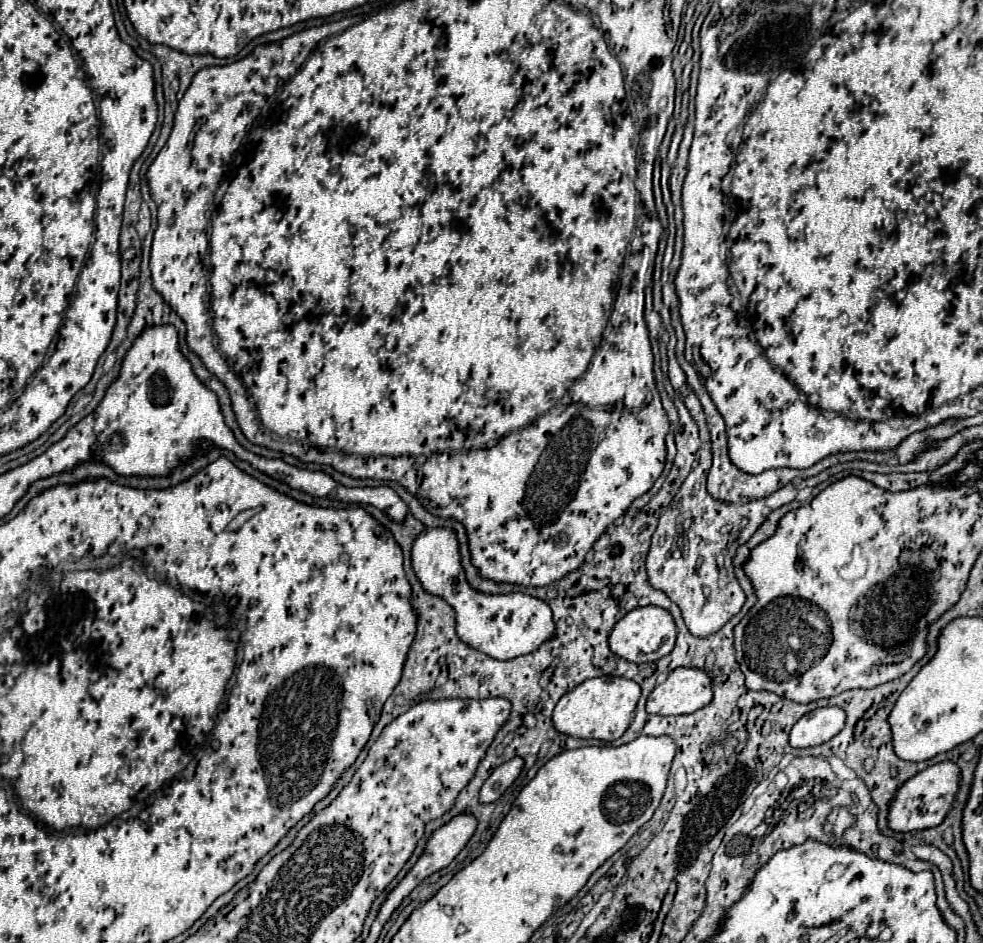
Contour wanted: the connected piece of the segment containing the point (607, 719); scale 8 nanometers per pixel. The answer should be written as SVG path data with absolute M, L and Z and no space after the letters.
M615 675L587 679L559 699L553 711L553 725L559 733L571 737L579 737L579 739L595 737L595 739L615 741L629 727L639 695L641 695L641 687L631 679L623 679Z

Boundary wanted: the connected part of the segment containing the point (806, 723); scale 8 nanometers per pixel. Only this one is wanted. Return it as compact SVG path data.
M841 707L815 709L795 723L789 733L791 747L813 747L835 737L845 725L845 711Z

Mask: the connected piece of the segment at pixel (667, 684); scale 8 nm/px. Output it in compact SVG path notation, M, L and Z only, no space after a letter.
M677 667L663 683L651 691L645 707L647 713L683 715L705 707L711 699L711 679L705 671L693 667Z

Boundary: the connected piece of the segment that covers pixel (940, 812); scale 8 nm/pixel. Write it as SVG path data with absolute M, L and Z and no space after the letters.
M943 761L937 765L925 767L923 771L907 779L907 783L899 787L899 791L895 791L895 799L891 799L891 807L887 813L887 825L899 833L939 825L953 803L957 787L959 787L959 767L955 763Z

